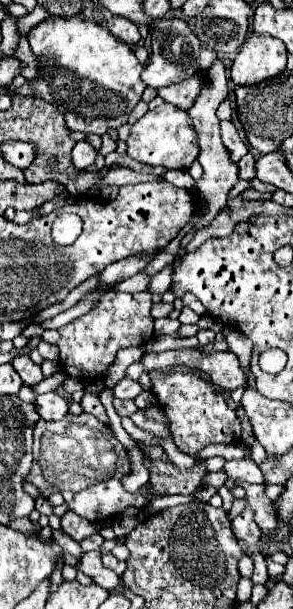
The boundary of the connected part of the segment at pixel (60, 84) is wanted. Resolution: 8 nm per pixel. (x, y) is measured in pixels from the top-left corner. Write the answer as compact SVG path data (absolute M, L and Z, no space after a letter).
M51 16L45 22L37 24L27 34L27 40L33 56L39 60L39 76L25 84L23 96L41 98L53 104L65 116L65 122L71 130L103 136L107 130L117 130L119 126L127 124L129 112L135 108L135 104L141 100L143 90L147 88L141 80L143 64L135 58L131 46L119 42L95 20L83 16Z

